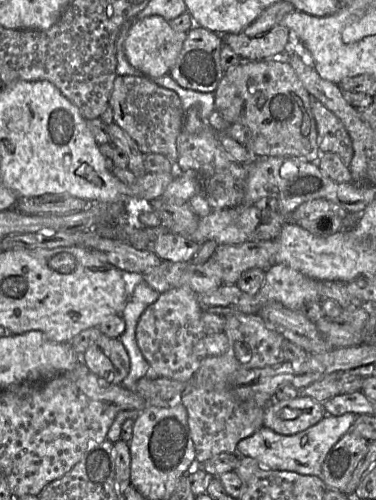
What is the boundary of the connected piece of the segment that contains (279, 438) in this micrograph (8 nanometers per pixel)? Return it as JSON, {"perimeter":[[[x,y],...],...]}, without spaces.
{"perimeter":[[[352,413],[341,416],[326,415],[317,424],[294,435],[281,435],[262,427],[238,442],[236,454],[239,457],[255,459],[264,469],[320,477],[326,455],[338,440],[351,430],[355,419],[356,415]]]}

